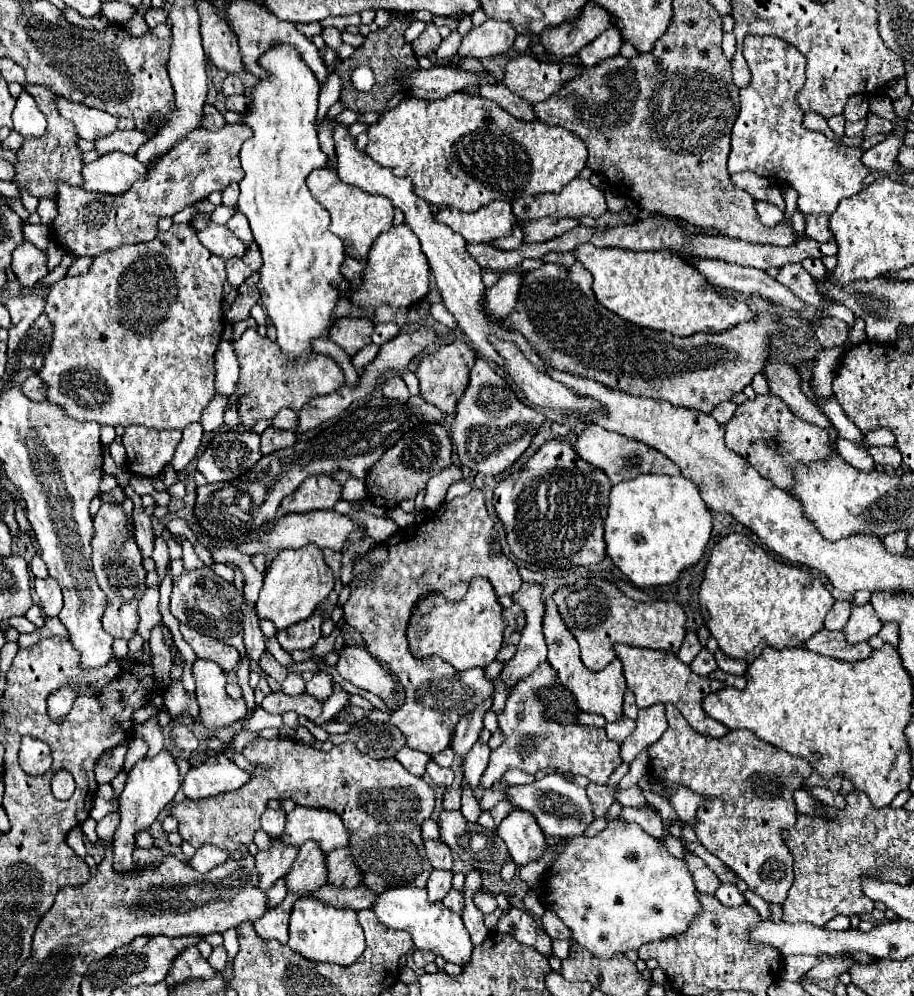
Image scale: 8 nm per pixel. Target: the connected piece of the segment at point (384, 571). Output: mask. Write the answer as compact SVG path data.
M472 489L466 497L444 501L430 517L424 517L420 523L412 523L404 529L398 529L390 539L372 547L370 551L364 553L364 557L360 557L354 563L352 573L354 577L360 577L360 585L350 593L350 599L344 607L344 619L350 627L362 633L366 641L366 649L376 659L384 659L384 665L390 669L390 673L396 675L396 679L404 685L406 701L398 711L394 711L388 717L388 723L404 733L408 747L418 749L430 757L448 747L452 727L458 723L458 719L464 713L470 713L478 703L492 697L494 685L488 679L484 679L482 669L470 669L466 673L458 673L452 665L446 665L446 661L442 661L440 657L428 657L428 659L412 657L412 653L408 651L408 639L404 637L408 629L408 621L414 605L418 605L422 597L428 597L430 593L442 593L448 601L458 601L466 595L468 583L476 575L482 575L492 583L497 597L512 595L518 591L523 581L518 575L516 565L506 555L492 557L488 553L490 541L494 537L496 537L494 521L488 517L484 493L480 489Z

